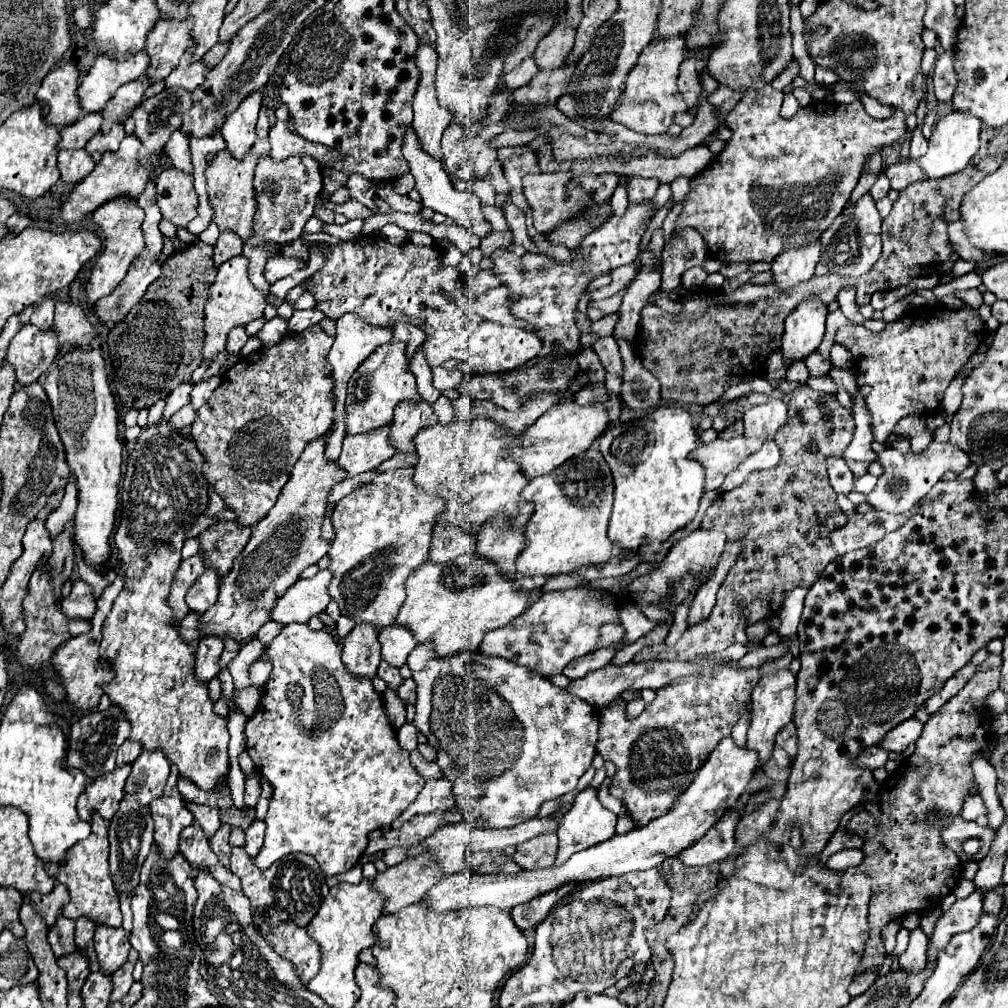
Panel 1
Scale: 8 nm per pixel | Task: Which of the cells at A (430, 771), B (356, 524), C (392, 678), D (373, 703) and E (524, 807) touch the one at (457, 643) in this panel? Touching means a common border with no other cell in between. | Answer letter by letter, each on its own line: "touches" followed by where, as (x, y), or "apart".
A: apart
B: touches (404, 590)
C: apart
D: apart
E: touches (435, 654)

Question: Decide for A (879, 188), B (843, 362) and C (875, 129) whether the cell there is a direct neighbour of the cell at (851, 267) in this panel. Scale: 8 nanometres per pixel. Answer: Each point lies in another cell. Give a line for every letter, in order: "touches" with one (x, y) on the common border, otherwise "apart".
A: touches (871, 197)
B: apart
C: touches (834, 220)

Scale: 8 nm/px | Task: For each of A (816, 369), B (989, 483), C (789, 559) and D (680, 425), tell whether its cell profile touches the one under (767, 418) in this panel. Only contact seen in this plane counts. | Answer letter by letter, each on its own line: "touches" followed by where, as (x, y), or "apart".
A: apart
B: apart
C: touches (786, 420)
D: apart

